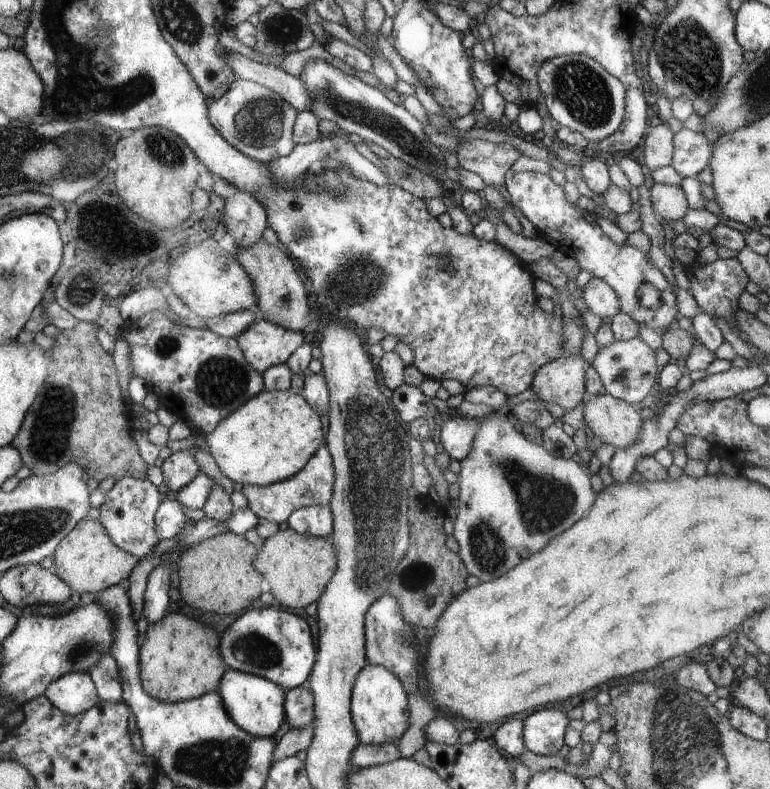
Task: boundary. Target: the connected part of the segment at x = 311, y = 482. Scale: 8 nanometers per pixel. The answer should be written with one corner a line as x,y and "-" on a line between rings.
322,445
311,461
294,477
288,477
287,480
264,487
246,485
241,492
244,493
246,500
248,500
248,508
252,512
256,512
259,518
268,519
280,525
287,522
290,514
298,508
313,506
314,504
329,505
334,478
336,478
336,474
334,474
332,456
330,456
328,448

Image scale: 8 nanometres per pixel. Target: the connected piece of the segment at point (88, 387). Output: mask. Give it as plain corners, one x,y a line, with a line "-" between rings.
79,321
72,330
62,330
55,339
54,348
48,350
50,358
50,376
44,385
40,386
38,396
30,412
24,418
23,429
11,446
23,458
25,465
33,475
55,474
62,466
69,463
78,464
88,472
90,478
103,481
106,478
121,480
133,477
137,480
146,478
146,462
142,460
138,446
132,438
128,406
122,400
122,390
116,378
116,366
110,353
106,353
96,336
98,328
88,322

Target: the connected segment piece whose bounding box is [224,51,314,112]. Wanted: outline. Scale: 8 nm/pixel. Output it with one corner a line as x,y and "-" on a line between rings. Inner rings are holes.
228,51
224,60
232,66
237,79
250,80
275,91
298,112
312,112
314,96
300,78
287,74
280,67
257,63
238,52

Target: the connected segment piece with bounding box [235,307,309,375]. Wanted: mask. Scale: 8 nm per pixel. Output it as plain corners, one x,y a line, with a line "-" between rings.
255,307
253,311
256,322
235,339
247,362
263,375
272,366
285,364
309,337
268,322
260,308

